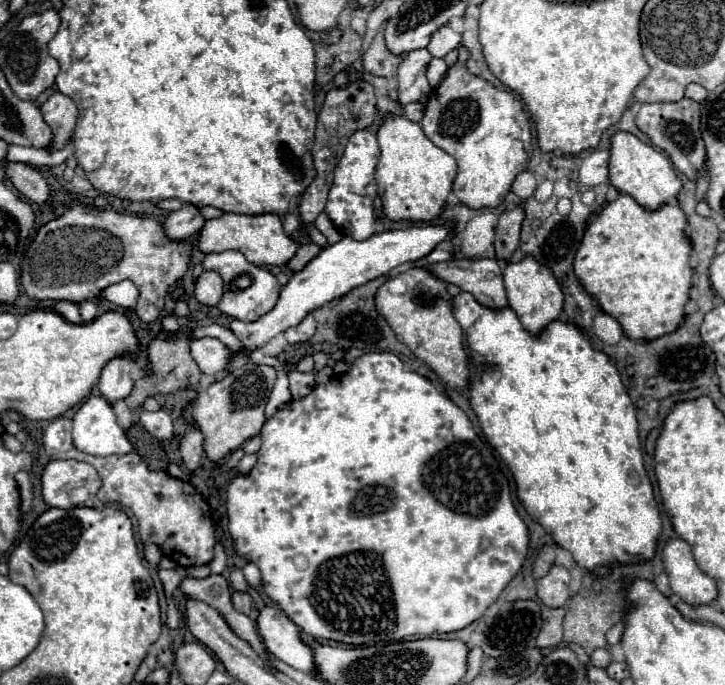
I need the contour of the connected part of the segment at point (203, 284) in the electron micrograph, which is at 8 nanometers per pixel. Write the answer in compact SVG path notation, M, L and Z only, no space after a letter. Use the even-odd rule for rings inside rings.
M204 271L196 283L196 299L202 305L214 307L222 297L222 277L216 271Z

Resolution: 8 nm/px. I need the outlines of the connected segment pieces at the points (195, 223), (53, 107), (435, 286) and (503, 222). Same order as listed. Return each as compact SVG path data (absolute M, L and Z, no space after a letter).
M184 203L182 209L170 213L170 217L164 221L166 235L170 239L188 239L194 233L198 233L204 227L206 219L200 215L198 207L192 203Z
M56 91L48 97L48 101L40 107L44 121L52 127L52 133L58 137L58 149L66 147L66 143L74 135L78 109L70 97Z
M414 267L399 276L388 278L376 291L374 303L376 311L388 321L396 337L418 359L422 359L448 387L458 391L466 389L468 359L464 351L464 337L458 321L450 311L452 297L446 291L444 281L428 273L424 267Z
M514 207L514 209L504 211L500 215L500 221L496 227L496 241L494 241L498 259L510 261L512 255L516 253L518 239L520 239L520 227L522 227L524 217L526 217L526 213L522 207Z

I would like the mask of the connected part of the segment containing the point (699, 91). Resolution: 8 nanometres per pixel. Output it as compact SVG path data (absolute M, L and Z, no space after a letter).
M692 83L692 85L686 87L686 97L692 99L692 101L704 101L706 95L708 95L708 91L698 83Z

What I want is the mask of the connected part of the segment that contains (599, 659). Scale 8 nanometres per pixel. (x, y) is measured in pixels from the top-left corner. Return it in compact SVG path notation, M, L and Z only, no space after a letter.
M596 649L592 655L590 655L590 663L594 667L608 667L610 665L610 655L606 649Z

